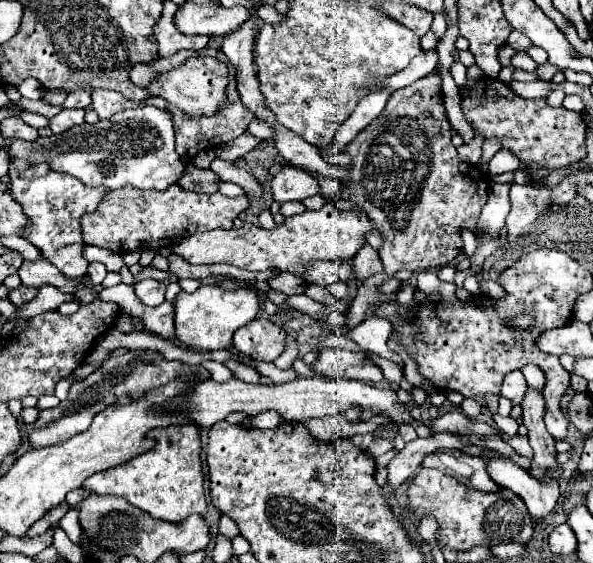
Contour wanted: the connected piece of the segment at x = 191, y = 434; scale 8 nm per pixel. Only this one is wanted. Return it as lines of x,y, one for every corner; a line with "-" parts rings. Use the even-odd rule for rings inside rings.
193,423
171,425
167,429
153,429
149,437
155,439
155,447
115,471
101,471
85,481
85,489
97,495
117,495
131,505
149,513
153,519
181,523
191,513
207,513
207,501
203,493
203,463
201,463
201,439
199,429

